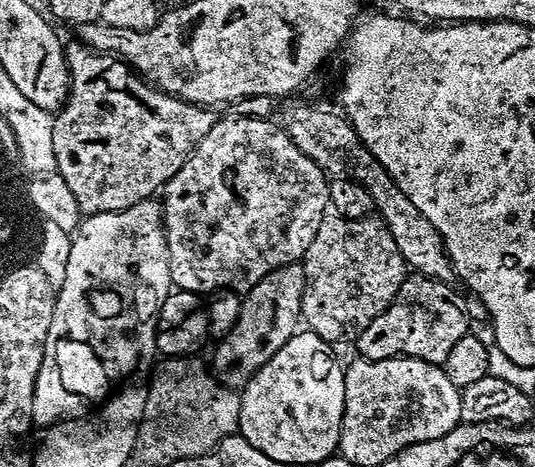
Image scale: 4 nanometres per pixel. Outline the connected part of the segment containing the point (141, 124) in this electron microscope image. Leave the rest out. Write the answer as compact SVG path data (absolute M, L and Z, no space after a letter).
M65 45L69 64L69 97L56 110L52 146L55 147L56 172L63 175L82 214L118 213L140 201L148 201L187 163L199 143L219 120L218 110L196 105L162 93L138 75L133 66L111 53L99 53L88 45Z

